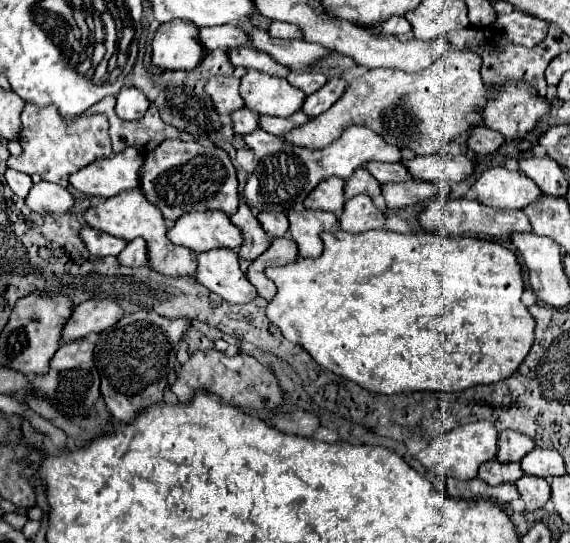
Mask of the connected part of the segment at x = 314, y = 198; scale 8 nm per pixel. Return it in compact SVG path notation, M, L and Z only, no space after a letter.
M327 178L327 180L323 180L305 198L305 208L327 210L327 212L333 212L333 214L341 214L341 210L345 206L343 188L345 188L345 182L341 178Z

